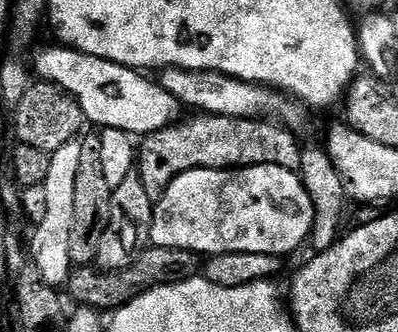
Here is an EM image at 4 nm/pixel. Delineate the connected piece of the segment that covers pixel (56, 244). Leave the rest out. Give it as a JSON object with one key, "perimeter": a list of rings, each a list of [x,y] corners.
{"perimeter":[[[75,138],[64,142],[64,146],[60,146],[60,150],[50,153],[48,178],[42,183],[48,207],[44,219],[39,224],[33,225],[34,233],[30,236],[29,259],[44,278],[44,282],[57,290],[65,285],[72,271],[68,245],[72,234],[74,191],[76,190],[76,173],[80,166],[81,149],[81,139]]]}

